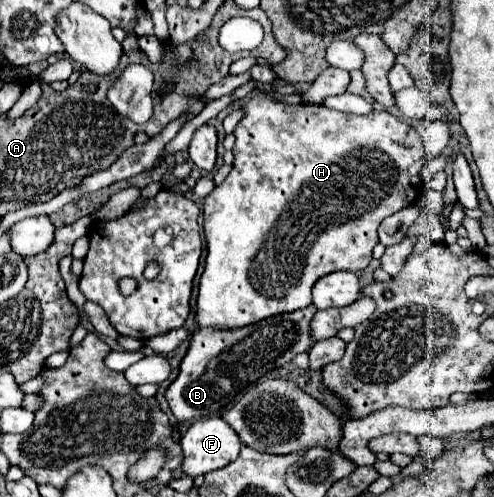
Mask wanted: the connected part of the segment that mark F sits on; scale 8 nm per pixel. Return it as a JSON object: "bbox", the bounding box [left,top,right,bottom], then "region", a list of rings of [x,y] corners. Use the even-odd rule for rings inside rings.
{"bbox":[181,417,241,477],"region":[[[209,417],[193,421],[193,425],[181,437],[181,447],[183,447],[183,463],[181,463],[183,473],[187,477],[199,477],[235,461],[241,449],[241,441],[237,433],[221,417]]]}

